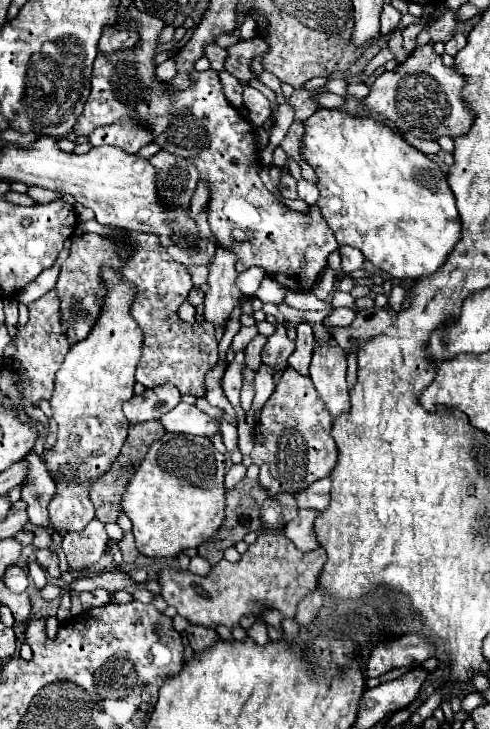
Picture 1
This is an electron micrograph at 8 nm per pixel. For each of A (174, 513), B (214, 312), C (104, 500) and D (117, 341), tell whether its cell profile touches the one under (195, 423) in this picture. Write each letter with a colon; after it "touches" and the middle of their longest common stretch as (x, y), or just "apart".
A: touches (188, 433)
B: apart
C: touches (162, 425)
D: apart

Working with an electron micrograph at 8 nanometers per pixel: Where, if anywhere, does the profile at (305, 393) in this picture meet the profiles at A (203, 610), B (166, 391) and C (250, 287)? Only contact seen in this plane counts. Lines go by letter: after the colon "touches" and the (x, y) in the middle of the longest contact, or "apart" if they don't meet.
A: touches (273, 529)
B: apart
C: apart

